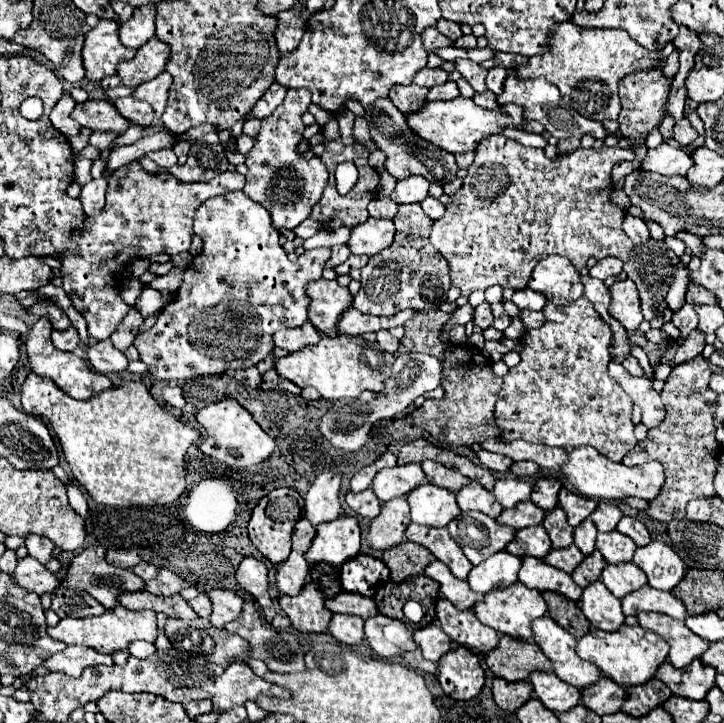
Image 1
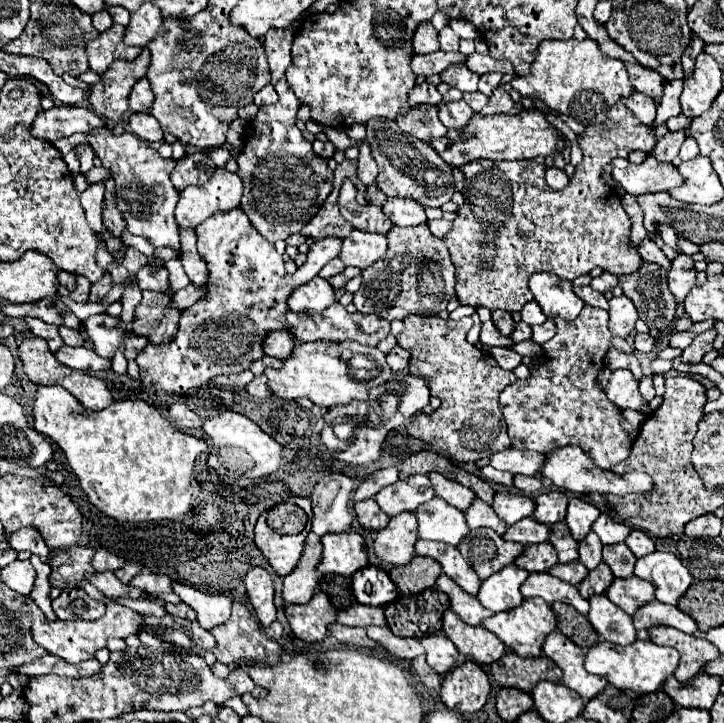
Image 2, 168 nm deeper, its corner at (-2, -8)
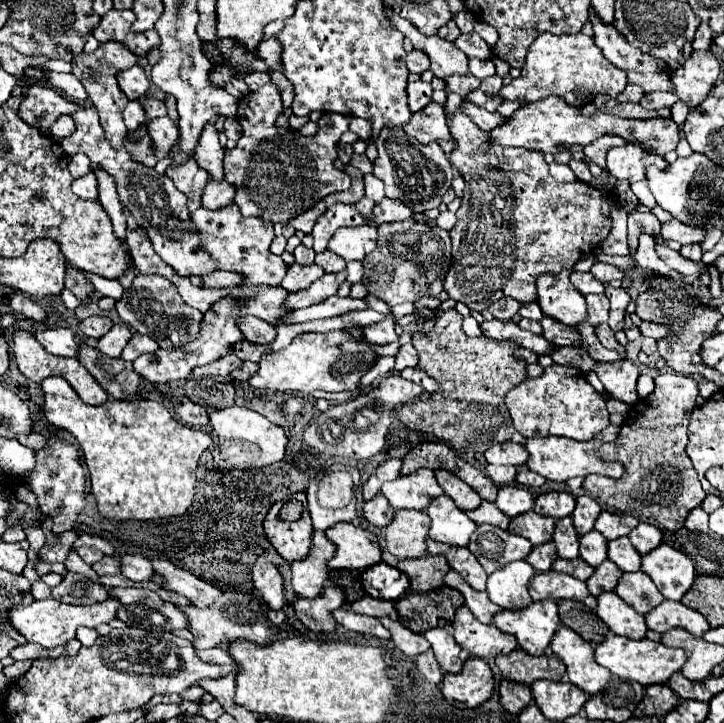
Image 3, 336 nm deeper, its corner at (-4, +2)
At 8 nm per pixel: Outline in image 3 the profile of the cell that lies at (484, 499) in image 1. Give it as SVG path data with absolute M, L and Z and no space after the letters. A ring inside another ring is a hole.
M482 502L478 508L470 510L468 516L470 516L476 524L484 524L484 522L486 522L486 524L494 524L494 526L498 526L498 528L502 528L502 530L508 530L508 524L510 524L510 518L508 518L506 514L502 514L502 512L498 510L498 506L492 504L492 502Z

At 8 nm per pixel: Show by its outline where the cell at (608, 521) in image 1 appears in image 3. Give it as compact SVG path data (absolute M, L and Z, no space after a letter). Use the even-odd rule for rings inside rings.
M602 510L594 528L598 532L602 532L604 538L614 540L614 538L620 538L620 536L628 536L630 530L634 530L634 526L638 526L638 518L636 516Z

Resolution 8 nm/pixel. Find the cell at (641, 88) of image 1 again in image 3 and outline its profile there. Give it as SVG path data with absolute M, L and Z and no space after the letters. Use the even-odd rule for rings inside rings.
M628 84L622 94L618 94L618 102L640 102L644 96L644 90L640 86Z

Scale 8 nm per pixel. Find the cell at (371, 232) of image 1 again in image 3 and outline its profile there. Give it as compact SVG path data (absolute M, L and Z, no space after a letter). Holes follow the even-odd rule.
M362 224L338 230L328 244L328 250L336 252L344 260L364 260L378 246L376 226Z

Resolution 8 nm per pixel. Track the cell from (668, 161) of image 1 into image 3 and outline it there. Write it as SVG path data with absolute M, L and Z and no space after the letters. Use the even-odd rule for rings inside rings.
M624 146L624 148L610 148L608 150L608 172L620 180L628 182L640 182L646 180L646 168L648 166L658 166L660 170L668 168L668 162L658 156L650 154L640 146Z

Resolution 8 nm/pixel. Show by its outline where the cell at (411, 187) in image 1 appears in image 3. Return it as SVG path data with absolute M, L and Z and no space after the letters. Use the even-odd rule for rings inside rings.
M384 198L380 204L376 204L374 216L376 216L376 224L400 222L400 220L412 218L414 216L414 210L410 210L406 204L398 202L396 198Z

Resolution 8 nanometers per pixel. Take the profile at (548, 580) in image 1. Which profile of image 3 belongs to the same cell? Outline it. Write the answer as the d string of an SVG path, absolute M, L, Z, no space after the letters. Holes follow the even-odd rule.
M536 572L536 576L530 580L530 596L532 600L578 600L584 606L588 606L590 610L594 610L596 606L596 598L588 592L586 584L570 574L564 572Z

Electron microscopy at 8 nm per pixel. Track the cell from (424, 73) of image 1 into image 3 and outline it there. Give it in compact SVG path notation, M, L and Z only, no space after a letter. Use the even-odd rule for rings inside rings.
M416 80L408 84L408 102L412 112L422 110L430 100L432 100L432 84L424 80Z

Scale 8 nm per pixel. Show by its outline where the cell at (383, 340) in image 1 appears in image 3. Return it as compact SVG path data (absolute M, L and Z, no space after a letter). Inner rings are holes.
M404 344L404 346L400 346L400 350L398 350L398 354L396 354L396 370L398 372L402 372L404 368L414 368L418 364L418 354L416 354L416 350L414 350L414 346L412 344Z

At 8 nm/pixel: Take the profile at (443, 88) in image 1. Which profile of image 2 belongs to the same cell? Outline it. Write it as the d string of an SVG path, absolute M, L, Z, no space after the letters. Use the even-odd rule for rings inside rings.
M464 100L438 104L438 108L440 108L440 120L446 128L466 128L470 118L474 116L474 110Z

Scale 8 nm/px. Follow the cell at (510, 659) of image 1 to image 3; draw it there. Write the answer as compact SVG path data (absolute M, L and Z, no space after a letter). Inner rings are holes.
M512 650L510 654L496 656L496 666L504 674L504 678L522 682L522 684L532 684L534 680L562 680L564 678L564 662L556 654L542 654L542 656L532 656L526 650Z

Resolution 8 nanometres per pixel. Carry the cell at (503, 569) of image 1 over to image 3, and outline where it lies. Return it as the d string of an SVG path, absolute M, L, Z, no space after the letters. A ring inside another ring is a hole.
M516 560L502 566L500 570L488 576L486 582L488 598L500 608L508 608L508 610L526 608L526 604L532 602L528 594L528 582L534 574L536 570L524 560Z

